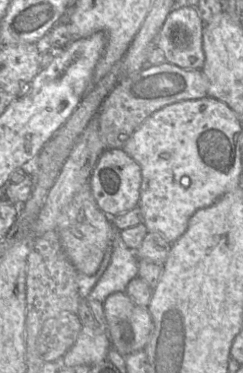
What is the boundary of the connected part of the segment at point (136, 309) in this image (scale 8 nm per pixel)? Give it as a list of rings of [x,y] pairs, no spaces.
[[[117,292],[105,300],[104,312],[112,347],[122,356],[145,348],[154,330],[147,307],[135,304],[125,292]]]

